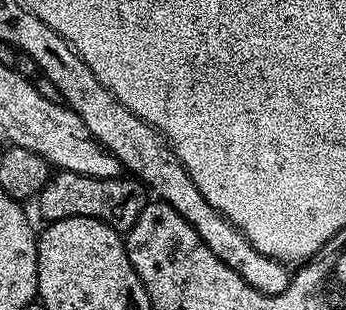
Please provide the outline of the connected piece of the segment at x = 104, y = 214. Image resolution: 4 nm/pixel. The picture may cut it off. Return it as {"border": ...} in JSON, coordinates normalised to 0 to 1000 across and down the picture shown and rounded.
{"border":[[[168,548],[118,613],[113,652],[130,713],[194,700],[263,700],[298,713],[335,745],[367,752],[390,726],[402,687],[413,687],[425,652],[425,606],[419,594],[396,587],[382,571],[277,577]]]}

